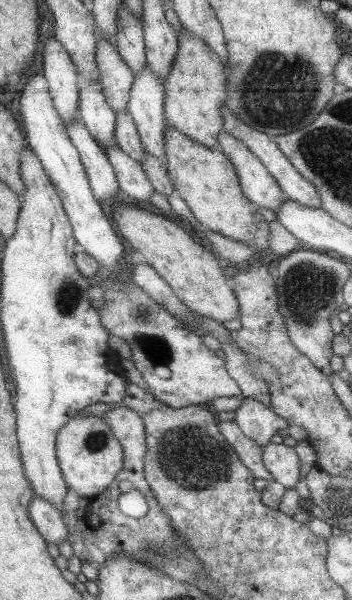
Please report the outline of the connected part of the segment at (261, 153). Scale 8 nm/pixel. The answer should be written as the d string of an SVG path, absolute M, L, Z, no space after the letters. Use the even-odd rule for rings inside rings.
M224 105L218 108L222 118L222 130L228 132L232 137L241 141L263 164L267 172L272 176L278 188L286 195L287 200L296 201L306 208L318 209L321 208L321 201L319 199L317 190L306 179L294 169L294 166L282 155L278 149L276 142L269 135L258 133L250 127L246 127L228 108Z

